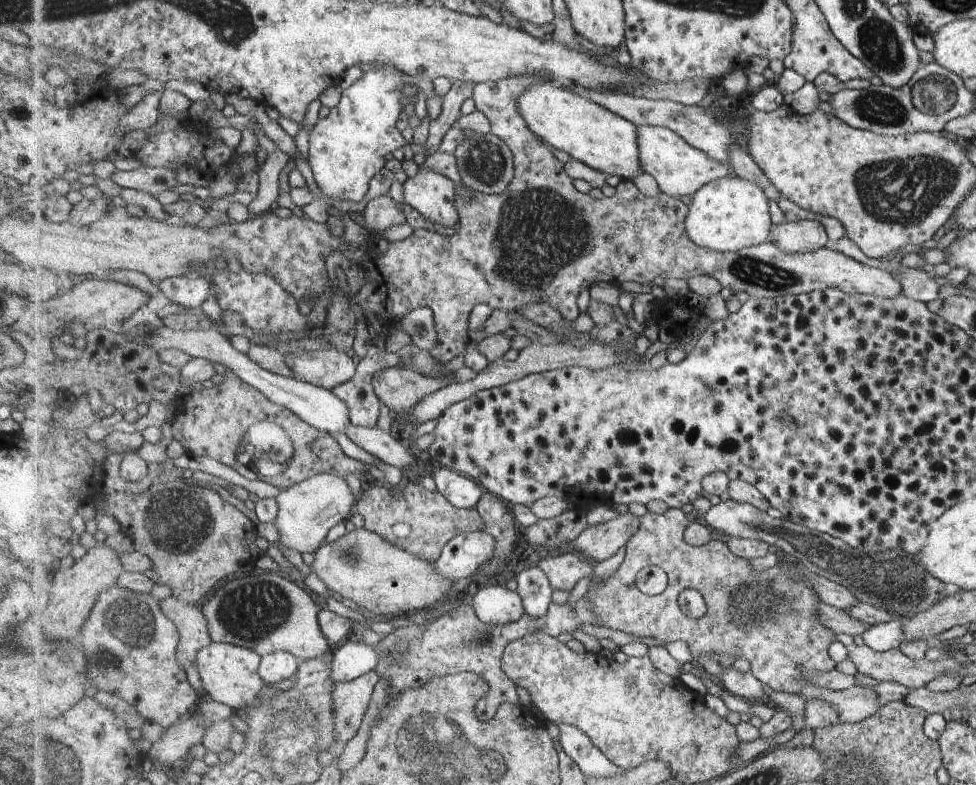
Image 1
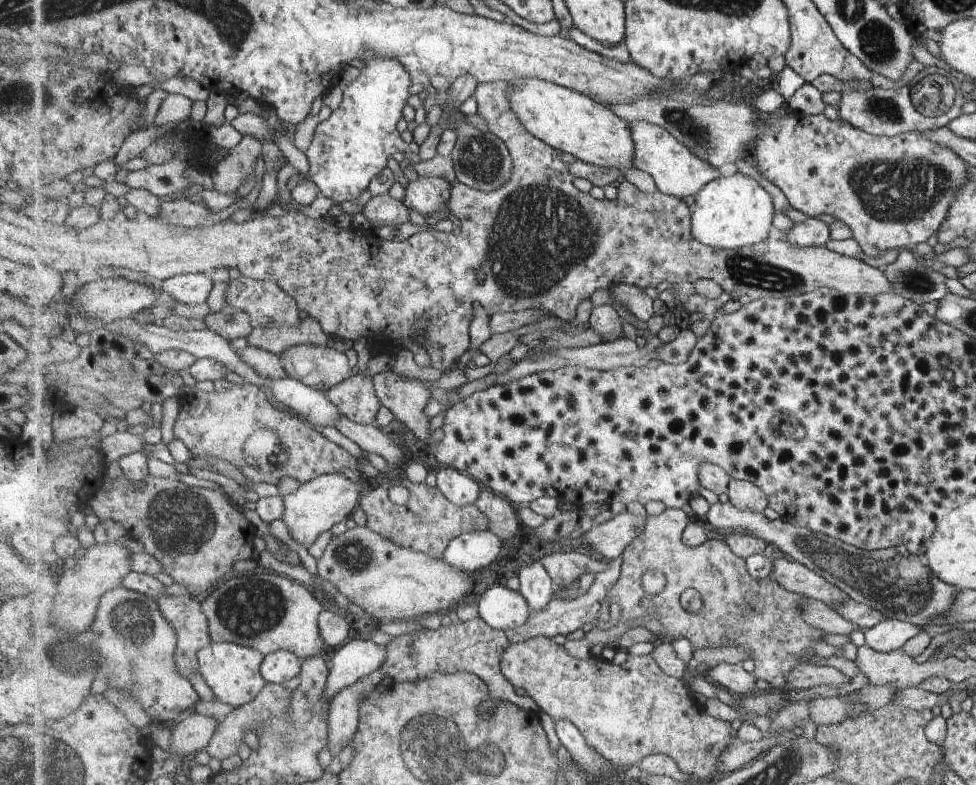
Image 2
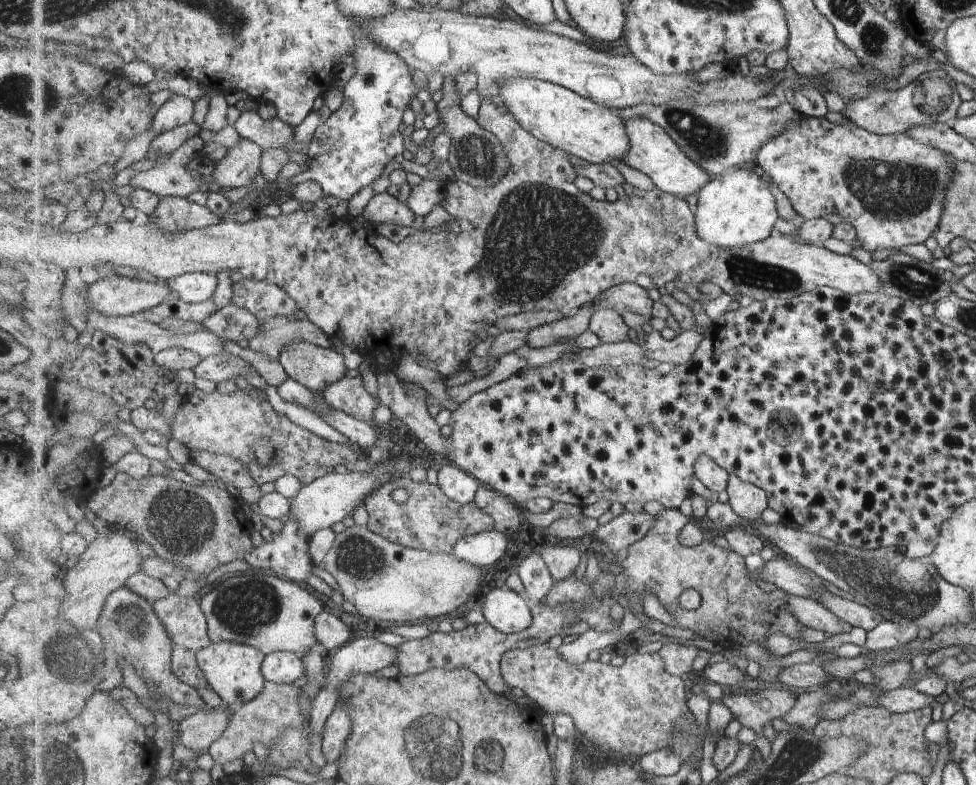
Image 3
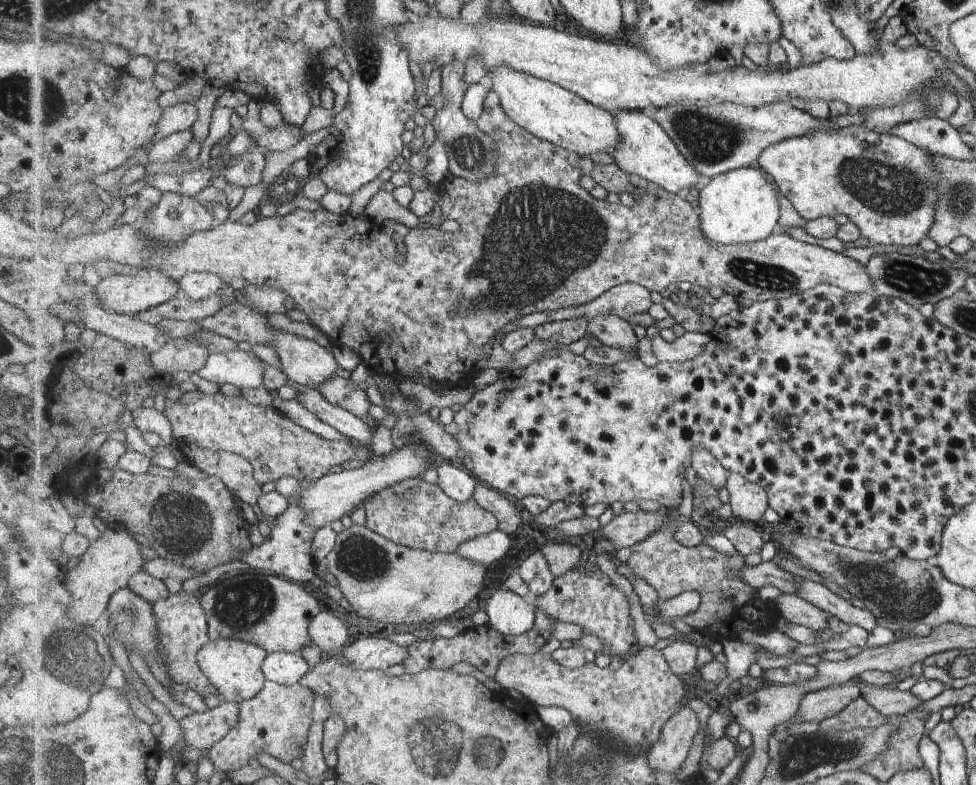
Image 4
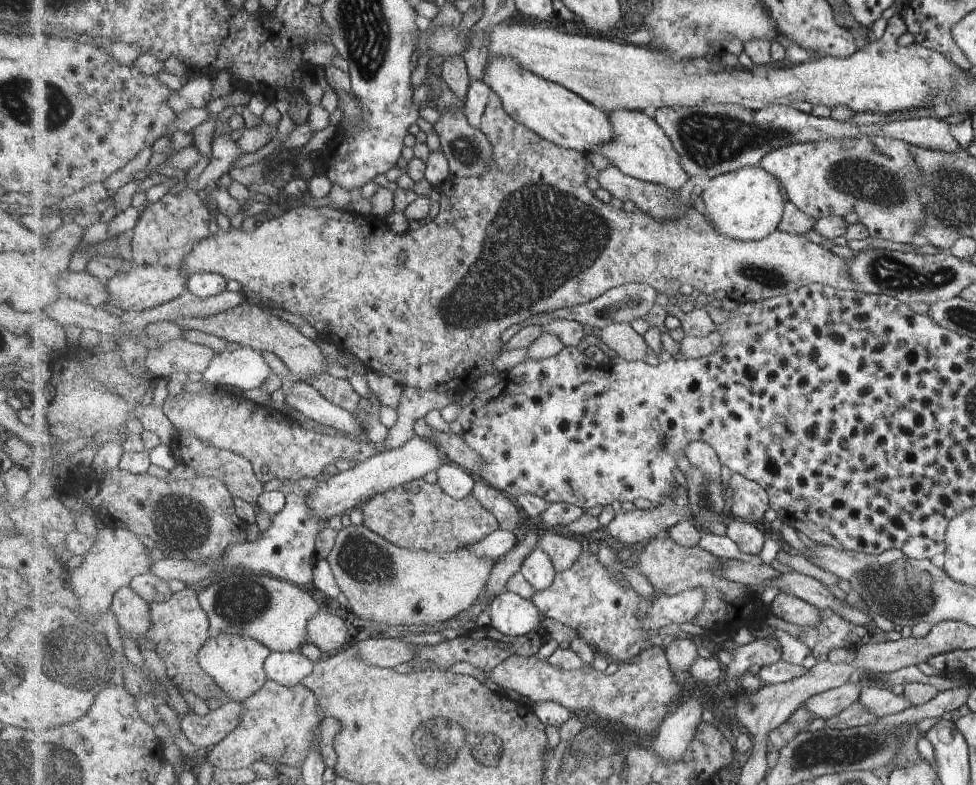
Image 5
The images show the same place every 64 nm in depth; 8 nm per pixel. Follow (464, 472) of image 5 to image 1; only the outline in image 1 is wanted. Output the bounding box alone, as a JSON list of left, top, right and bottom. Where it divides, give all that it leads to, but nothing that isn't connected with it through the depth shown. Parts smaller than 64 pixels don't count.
[433,466,485,509]

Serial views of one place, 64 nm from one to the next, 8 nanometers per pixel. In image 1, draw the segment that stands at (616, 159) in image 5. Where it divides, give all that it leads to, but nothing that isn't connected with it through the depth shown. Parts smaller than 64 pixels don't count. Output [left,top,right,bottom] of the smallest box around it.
[638,125,728,197]

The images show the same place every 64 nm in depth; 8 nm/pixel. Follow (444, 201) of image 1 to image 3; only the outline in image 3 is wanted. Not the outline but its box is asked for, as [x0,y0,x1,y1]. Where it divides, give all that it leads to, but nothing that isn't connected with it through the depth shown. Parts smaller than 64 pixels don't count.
[406,179,445,217]

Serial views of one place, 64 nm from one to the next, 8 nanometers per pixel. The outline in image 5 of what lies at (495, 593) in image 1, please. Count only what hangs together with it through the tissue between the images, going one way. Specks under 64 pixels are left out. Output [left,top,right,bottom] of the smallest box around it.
[489,592,542,636]

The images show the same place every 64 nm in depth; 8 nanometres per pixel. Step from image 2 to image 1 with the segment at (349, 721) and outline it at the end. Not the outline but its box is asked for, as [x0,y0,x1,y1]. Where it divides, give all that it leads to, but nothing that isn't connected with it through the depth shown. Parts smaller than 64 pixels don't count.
[333,670,380,744]

